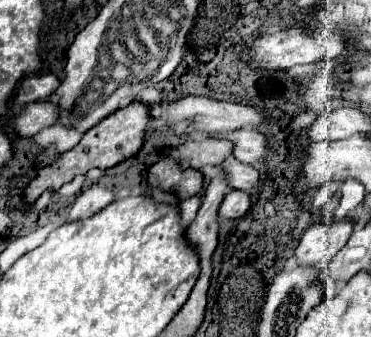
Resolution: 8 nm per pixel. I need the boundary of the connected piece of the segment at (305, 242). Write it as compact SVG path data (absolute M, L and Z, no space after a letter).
M340 220L334 226L320 224L318 228L316 224L308 228L304 236L300 238L300 244L294 252L296 264L298 266L318 266L322 262L328 262L346 246L352 234L352 228L354 226L348 220Z

